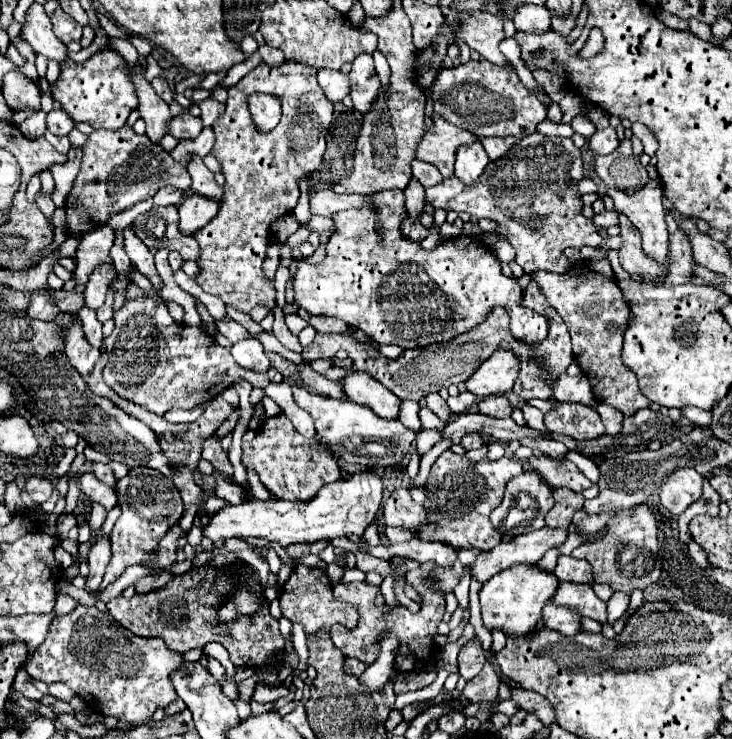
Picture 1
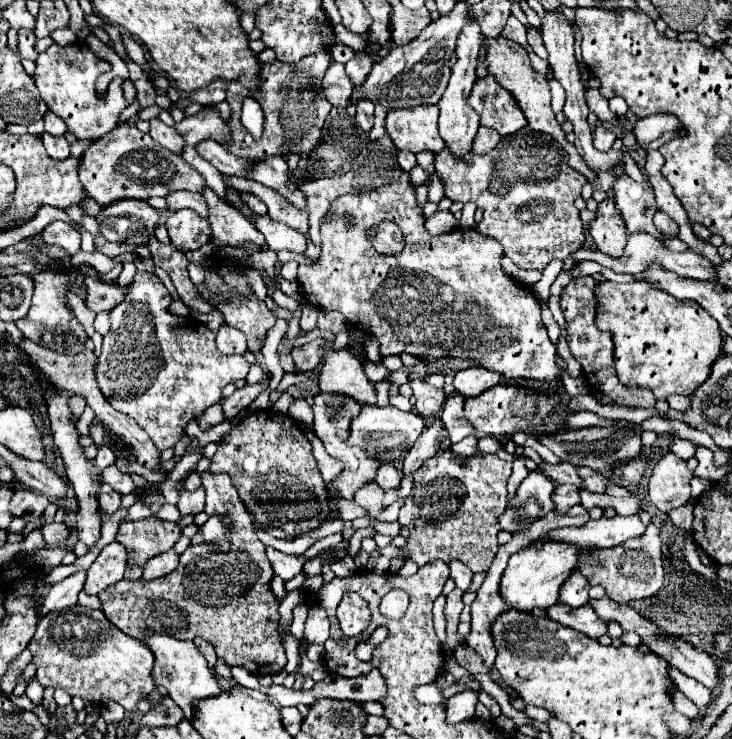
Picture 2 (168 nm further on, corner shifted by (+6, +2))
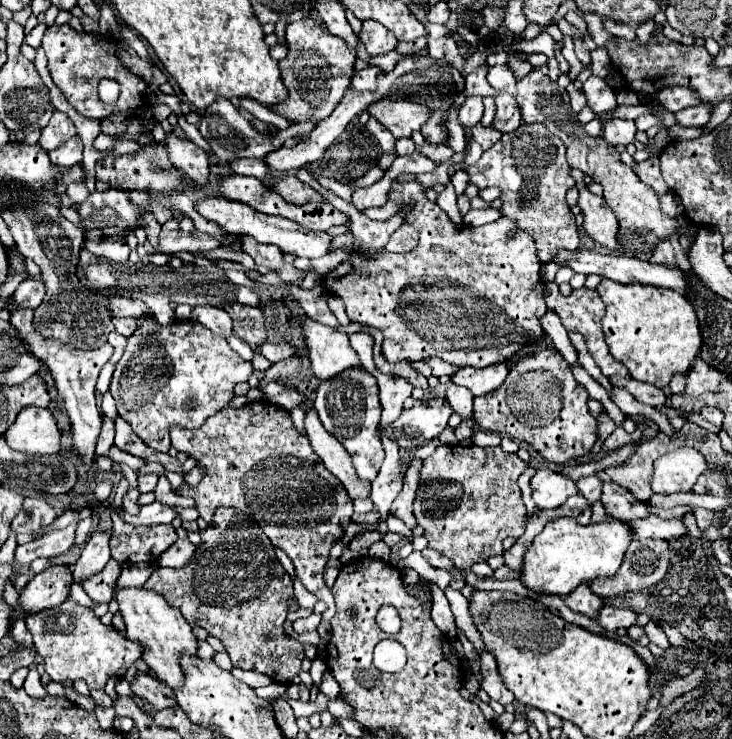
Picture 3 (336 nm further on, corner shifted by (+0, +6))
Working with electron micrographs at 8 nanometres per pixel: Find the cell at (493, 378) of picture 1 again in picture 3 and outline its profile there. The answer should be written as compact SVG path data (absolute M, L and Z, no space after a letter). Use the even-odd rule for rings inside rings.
M494 364L488 368L460 368L452 376L452 382L468 388L474 396L484 396L496 390L506 380L506 376L508 376L508 366Z

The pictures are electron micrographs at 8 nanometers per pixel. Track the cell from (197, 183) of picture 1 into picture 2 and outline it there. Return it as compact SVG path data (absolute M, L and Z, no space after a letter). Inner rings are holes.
M210 188L204 192L204 198L208 198L208 206L212 206L212 238L214 244L230 244L230 246L240 246L240 244L256 244L262 248L266 244L264 236L254 228L250 220L246 220L234 206L228 206L222 202Z

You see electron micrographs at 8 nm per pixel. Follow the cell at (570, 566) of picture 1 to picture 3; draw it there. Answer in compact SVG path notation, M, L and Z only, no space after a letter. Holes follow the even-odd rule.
M586 582L586 586L578 586L578 590L570 592L564 602L566 602L566 606L568 606L570 610L582 612L582 614L586 614L586 616L590 616L590 618L594 618L596 612L598 612L598 608L602 606L602 598L596 596L596 594L590 590L588 582Z

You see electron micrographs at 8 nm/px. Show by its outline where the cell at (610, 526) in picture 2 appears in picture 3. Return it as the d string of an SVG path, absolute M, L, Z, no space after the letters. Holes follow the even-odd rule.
M654 514L646 516L646 518L634 518L626 522L632 530L634 530L634 538L676 538L686 534L686 528L682 524L682 520L674 518L674 520L664 520L658 518Z

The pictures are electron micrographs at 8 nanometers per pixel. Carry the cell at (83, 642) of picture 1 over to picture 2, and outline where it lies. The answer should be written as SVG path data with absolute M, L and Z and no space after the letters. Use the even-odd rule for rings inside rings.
M76 604L58 612L48 612L40 618L28 648L38 668L36 678L44 688L62 688L70 696L80 696L84 702L102 706L114 700L132 712L140 698L156 688L150 674L154 658L148 646L116 630L102 610L90 610Z

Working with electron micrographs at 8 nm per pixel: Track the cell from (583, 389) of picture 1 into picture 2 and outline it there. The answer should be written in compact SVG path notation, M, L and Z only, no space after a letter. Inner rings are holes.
M402 172L400 178L396 178L394 182L382 186L382 188L376 188L372 192L364 192L364 194L346 194L346 196L340 196L336 202L332 202L332 208L336 210L334 218L332 220L322 220L322 228L320 228L320 236L322 236L322 254L320 254L320 262L316 264L310 264L310 266L300 266L298 268L298 282L304 290L304 296L308 302L312 302L316 308L326 308L326 310L340 310L346 320L360 328L362 332L370 334L370 336L376 336L380 340L380 352L384 356L390 356L390 354L402 354L402 352L408 352L412 356L418 356L418 358L426 358L426 360L434 360L434 358L464 358L464 360L474 360L476 366L482 366L482 368L488 368L488 370L496 370L500 372L504 378L508 380L514 380L518 384L526 382L526 380L536 380L536 382L560 382L560 370L556 366L556 346L550 342L548 334L546 334L546 328L542 324L542 318L540 318L540 302L536 298L536 294L532 292L530 286L522 284L522 282L516 282L514 278L506 276L504 270L502 270L502 256L504 256L504 248L500 246L498 240L490 238L490 236L484 236L480 234L478 230L474 228L456 228L452 232L446 232L446 234L438 234L438 236L430 236L428 230L424 228L424 212L422 208L418 206L416 202L416 188L414 184L410 182L410 172ZM350 212L354 216L354 228L348 228L346 226L346 218L344 214ZM382 220L392 220L396 222L396 226L400 226L400 230L404 232L404 240L406 240L406 248L402 254L398 256L384 256L384 254L378 254L374 252L374 246L370 246L370 240L366 240L366 230Z

